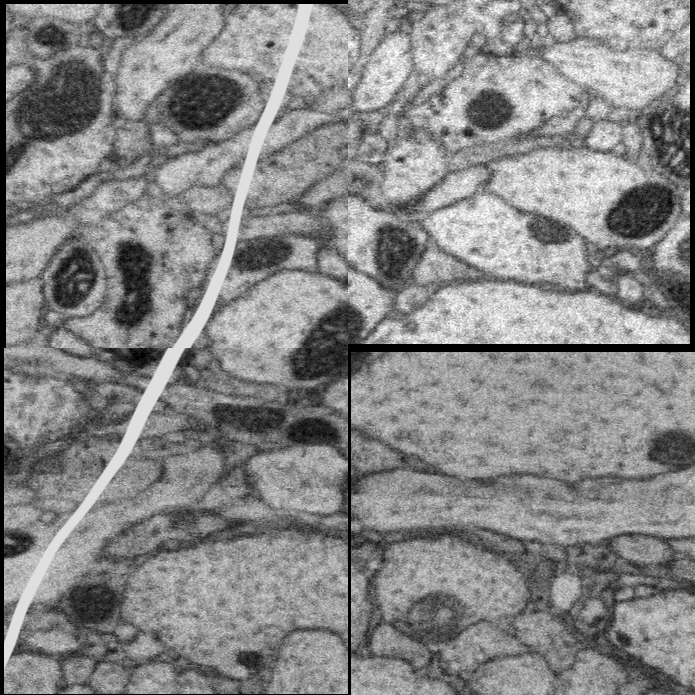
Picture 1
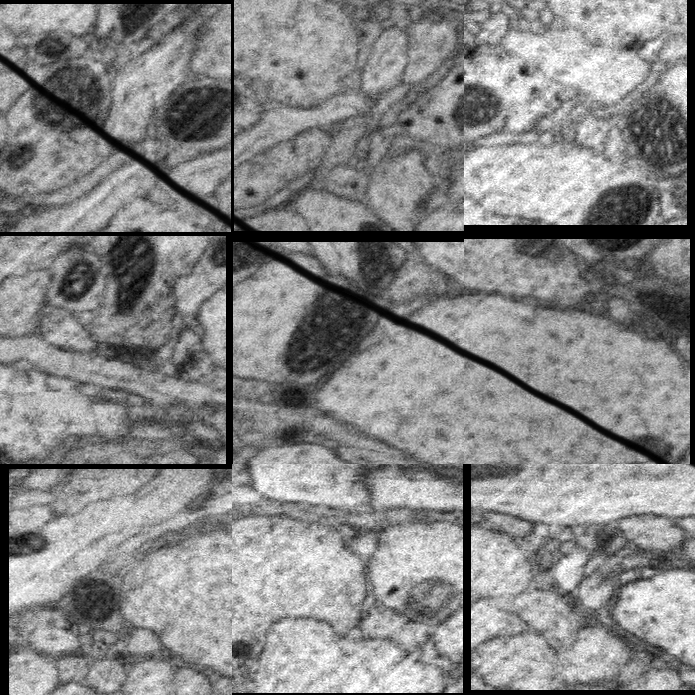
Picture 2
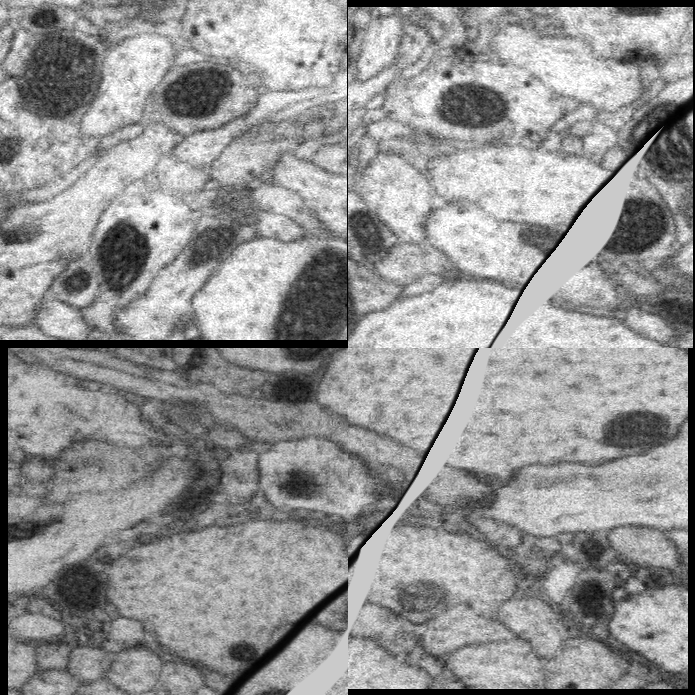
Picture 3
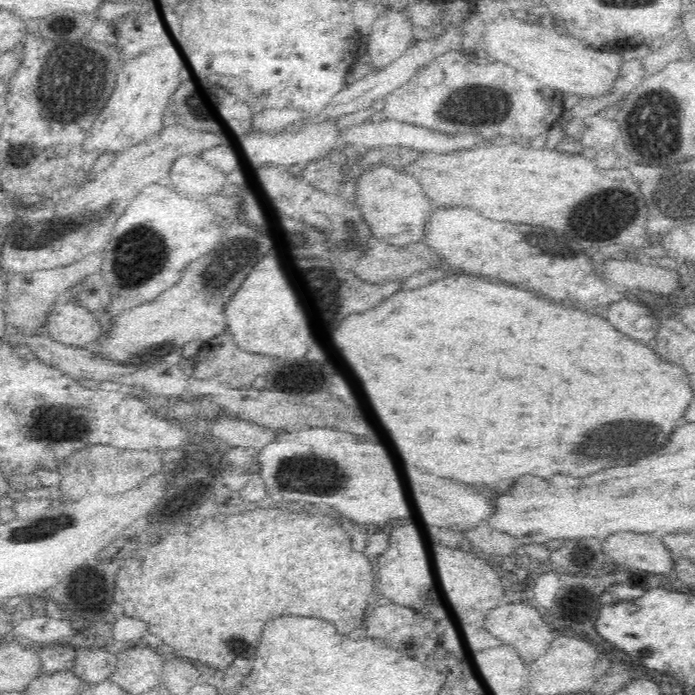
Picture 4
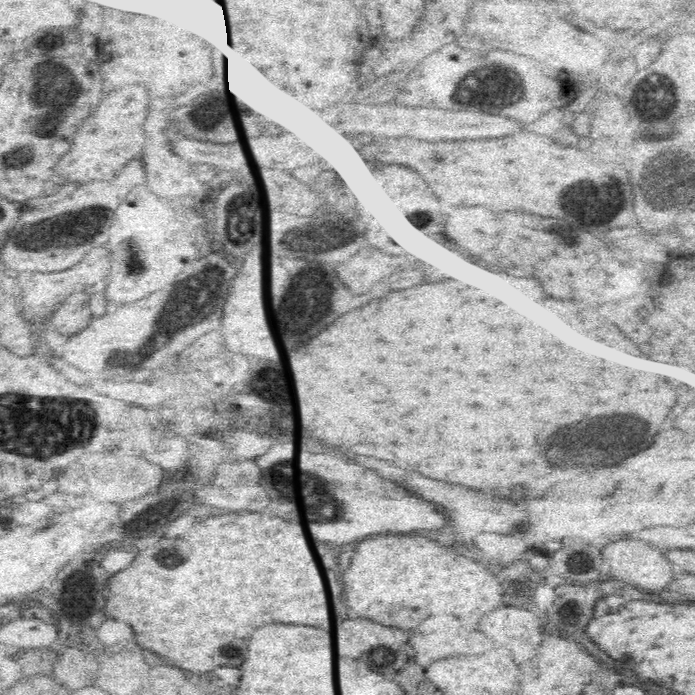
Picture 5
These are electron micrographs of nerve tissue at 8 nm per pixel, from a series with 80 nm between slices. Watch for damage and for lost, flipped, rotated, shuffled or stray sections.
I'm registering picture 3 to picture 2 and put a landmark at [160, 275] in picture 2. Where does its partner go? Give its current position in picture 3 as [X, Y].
[153, 268]

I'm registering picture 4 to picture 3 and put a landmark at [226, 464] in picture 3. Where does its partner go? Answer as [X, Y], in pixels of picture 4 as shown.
[227, 457]

